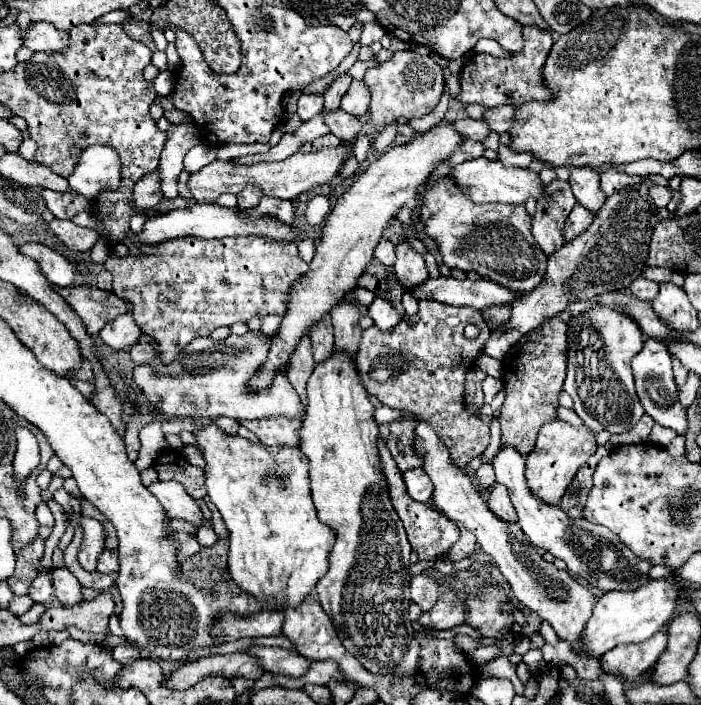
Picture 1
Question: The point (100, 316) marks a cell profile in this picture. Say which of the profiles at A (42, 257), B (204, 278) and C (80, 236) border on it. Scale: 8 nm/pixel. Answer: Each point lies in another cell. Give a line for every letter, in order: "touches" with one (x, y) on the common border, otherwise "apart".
A: touches (62, 286)
B: touches (118, 296)
C: apart

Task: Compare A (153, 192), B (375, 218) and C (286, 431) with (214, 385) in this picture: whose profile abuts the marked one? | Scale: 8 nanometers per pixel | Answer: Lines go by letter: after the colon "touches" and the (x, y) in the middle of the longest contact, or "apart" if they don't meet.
A: apart
B: touches (257, 369)
C: touches (271, 416)

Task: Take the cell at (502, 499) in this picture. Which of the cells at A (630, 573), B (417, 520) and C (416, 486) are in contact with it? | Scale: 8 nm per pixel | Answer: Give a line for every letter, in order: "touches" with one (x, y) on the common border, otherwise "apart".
A: touches (510, 500)
B: apart
C: apart

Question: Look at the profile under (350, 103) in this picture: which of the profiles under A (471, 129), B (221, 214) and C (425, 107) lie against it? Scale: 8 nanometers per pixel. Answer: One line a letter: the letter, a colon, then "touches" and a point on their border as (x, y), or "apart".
A: apart
B: apart
C: touches (370, 95)

